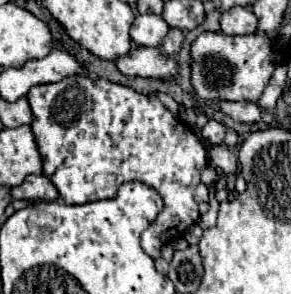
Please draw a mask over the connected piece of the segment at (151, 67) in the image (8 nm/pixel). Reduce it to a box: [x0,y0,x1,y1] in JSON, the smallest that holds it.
[115,46,177,80]

